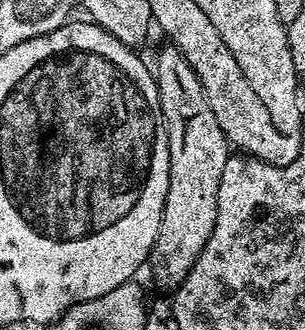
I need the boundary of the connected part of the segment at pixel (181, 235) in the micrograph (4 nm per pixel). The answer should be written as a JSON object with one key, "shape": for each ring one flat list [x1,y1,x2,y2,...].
{"shape":[[165,45,157,53,154,74,160,113,164,117,164,126,168,128,170,173,168,174,168,188,166,189,162,221,158,225,158,237,152,246,150,268,152,267,153,281,162,290,172,293,182,285,182,281,186,281,194,261,198,261,206,241,210,241,210,233,214,229,214,221,218,213,218,185,222,181,222,169,226,169,230,144,218,125,218,117,214,117,214,109,210,109,208,98,202,89,202,81,198,81,198,73,194,73,194,69,190,69,186,57,177,47]]}

